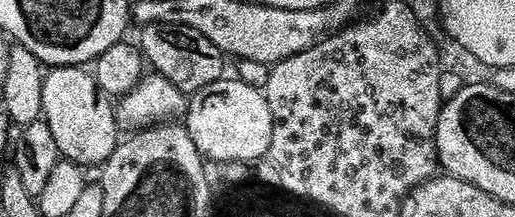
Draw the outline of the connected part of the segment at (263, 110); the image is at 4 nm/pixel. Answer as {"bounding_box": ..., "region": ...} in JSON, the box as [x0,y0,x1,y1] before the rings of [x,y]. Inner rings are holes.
{"bounding_box":[184,78,272,166],"region":[[[223,78],[217,80],[212,86],[204,86],[204,90],[193,93],[189,97],[184,127],[189,132],[196,150],[207,161],[215,160],[224,163],[240,163],[247,166],[255,162],[265,161],[270,154],[272,146],[272,110],[268,106],[264,92],[245,85],[237,78]]]}

